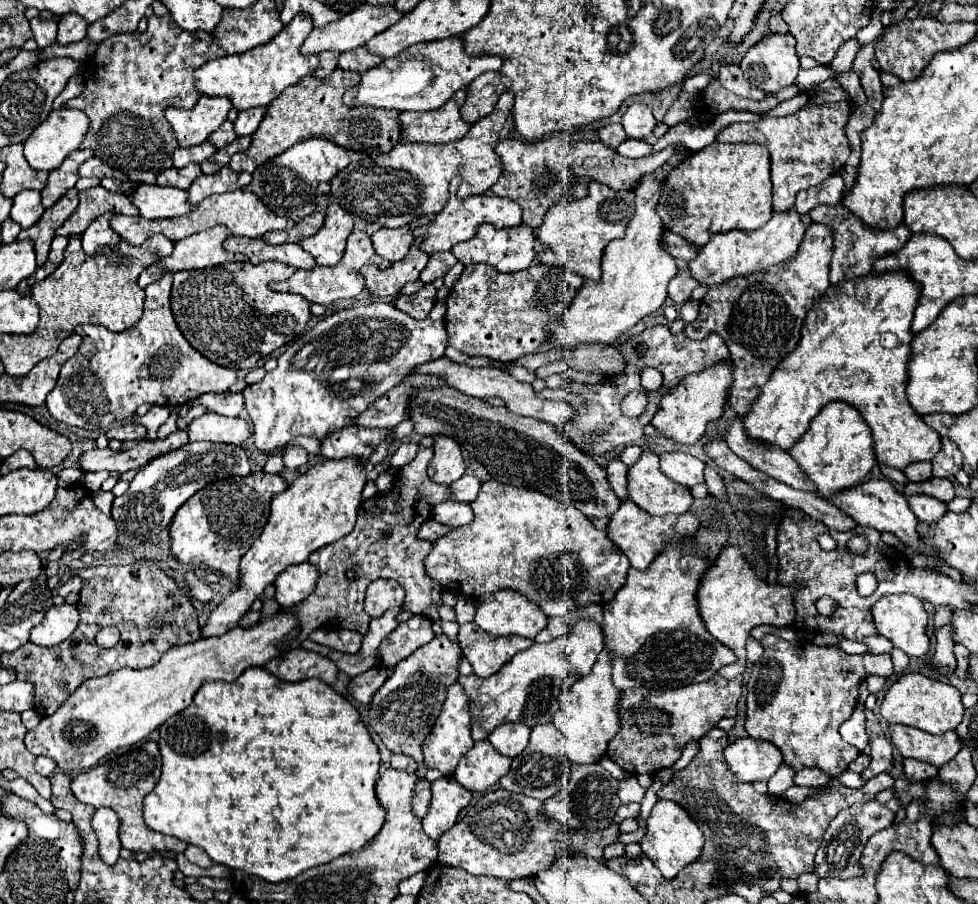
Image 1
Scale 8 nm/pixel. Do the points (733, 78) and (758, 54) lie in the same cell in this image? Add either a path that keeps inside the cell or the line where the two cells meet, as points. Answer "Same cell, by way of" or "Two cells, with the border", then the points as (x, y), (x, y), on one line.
Two cells, with the border (738, 64), (745, 79), (753, 87), (761, 89), (766, 94)

